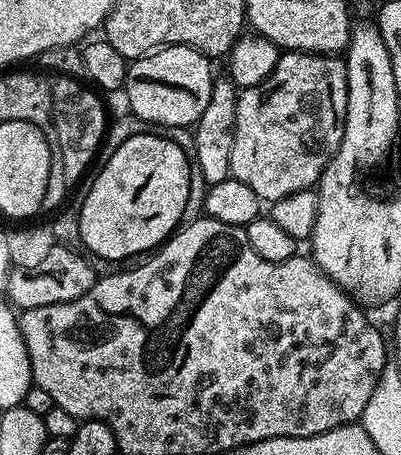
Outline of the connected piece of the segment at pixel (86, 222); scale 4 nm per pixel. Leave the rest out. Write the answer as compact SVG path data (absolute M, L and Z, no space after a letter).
M130 135L102 164L103 167L93 176L94 184L88 197L84 197L80 209L81 246L86 246L91 251L91 256L99 255L102 259L130 259L133 255L142 257L161 247L183 222L182 214L190 203L192 163L187 148L185 151L180 144L173 143L162 135Z

